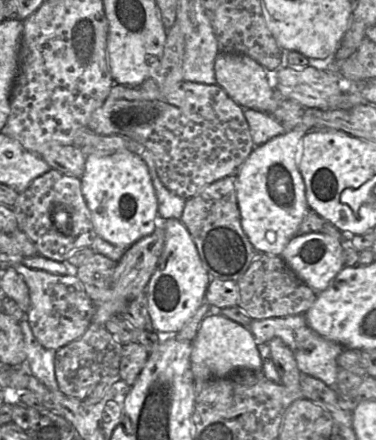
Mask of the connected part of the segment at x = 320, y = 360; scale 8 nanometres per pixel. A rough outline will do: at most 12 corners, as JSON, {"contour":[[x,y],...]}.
{"contour":[[304,314],[249,325],[257,345],[281,338],[301,373],[338,392],[344,346],[310,328]]}

